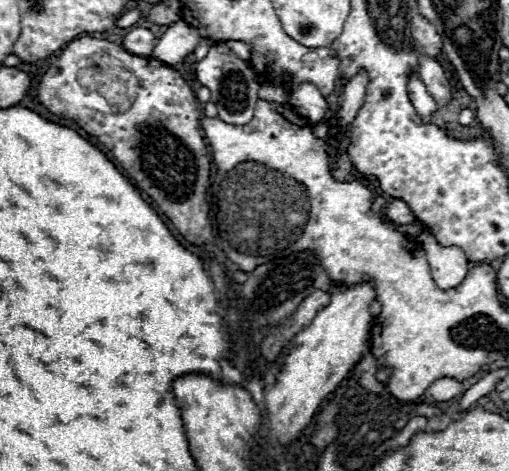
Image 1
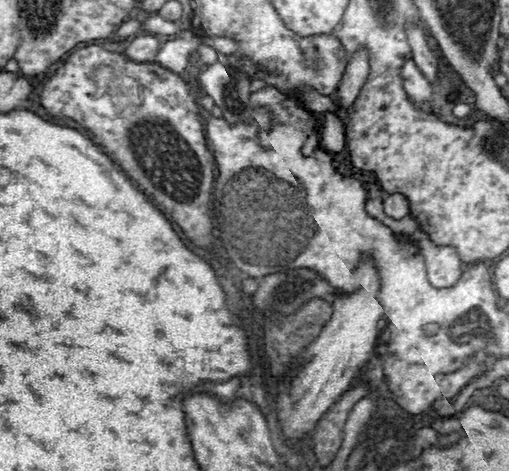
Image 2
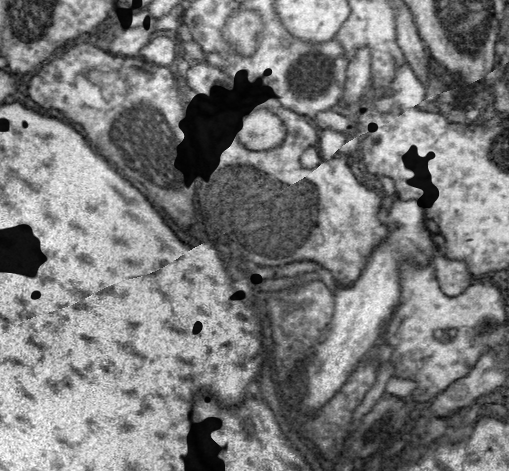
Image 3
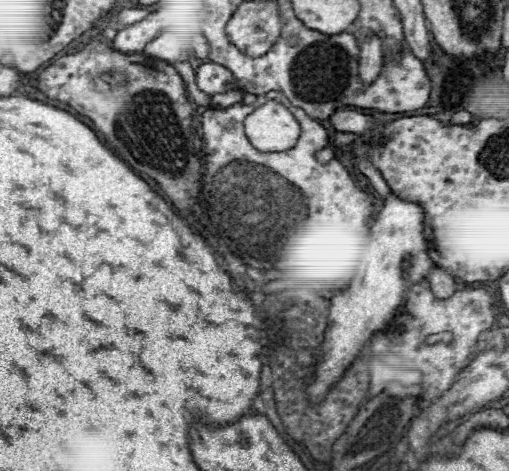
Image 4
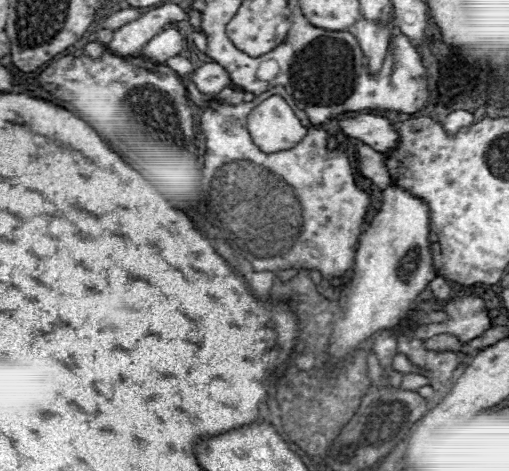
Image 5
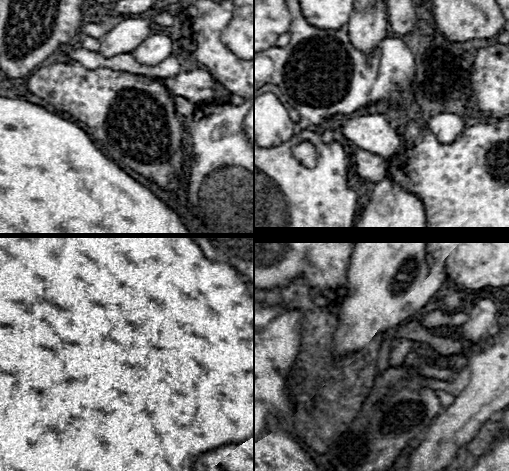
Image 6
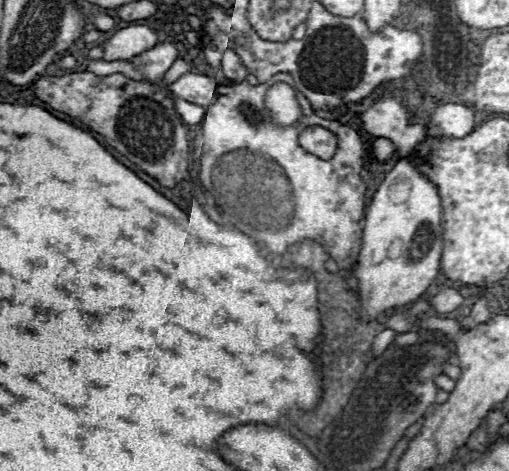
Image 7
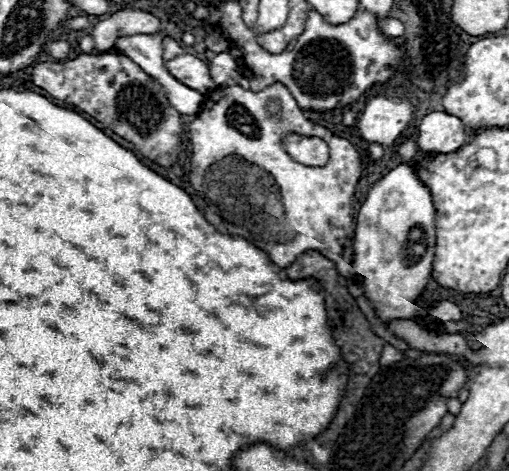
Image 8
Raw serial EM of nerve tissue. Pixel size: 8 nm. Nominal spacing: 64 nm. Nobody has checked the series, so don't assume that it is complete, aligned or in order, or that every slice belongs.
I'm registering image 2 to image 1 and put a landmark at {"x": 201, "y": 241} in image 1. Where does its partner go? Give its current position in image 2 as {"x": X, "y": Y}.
{"x": 206, "y": 249}

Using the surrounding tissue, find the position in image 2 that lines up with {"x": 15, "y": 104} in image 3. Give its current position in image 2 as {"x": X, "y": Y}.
{"x": 28, "y": 108}

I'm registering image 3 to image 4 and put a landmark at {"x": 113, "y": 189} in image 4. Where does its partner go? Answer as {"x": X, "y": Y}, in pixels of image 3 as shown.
{"x": 105, "y": 193}

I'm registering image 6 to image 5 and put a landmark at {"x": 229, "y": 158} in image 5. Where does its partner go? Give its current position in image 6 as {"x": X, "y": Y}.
{"x": 218, "y": 164}

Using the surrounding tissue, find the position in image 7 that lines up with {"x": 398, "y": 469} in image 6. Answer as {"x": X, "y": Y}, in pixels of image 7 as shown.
{"x": 391, "y": 458}

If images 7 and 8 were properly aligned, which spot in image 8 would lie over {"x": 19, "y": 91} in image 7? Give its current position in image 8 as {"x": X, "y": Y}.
{"x": 14, "y": 75}

